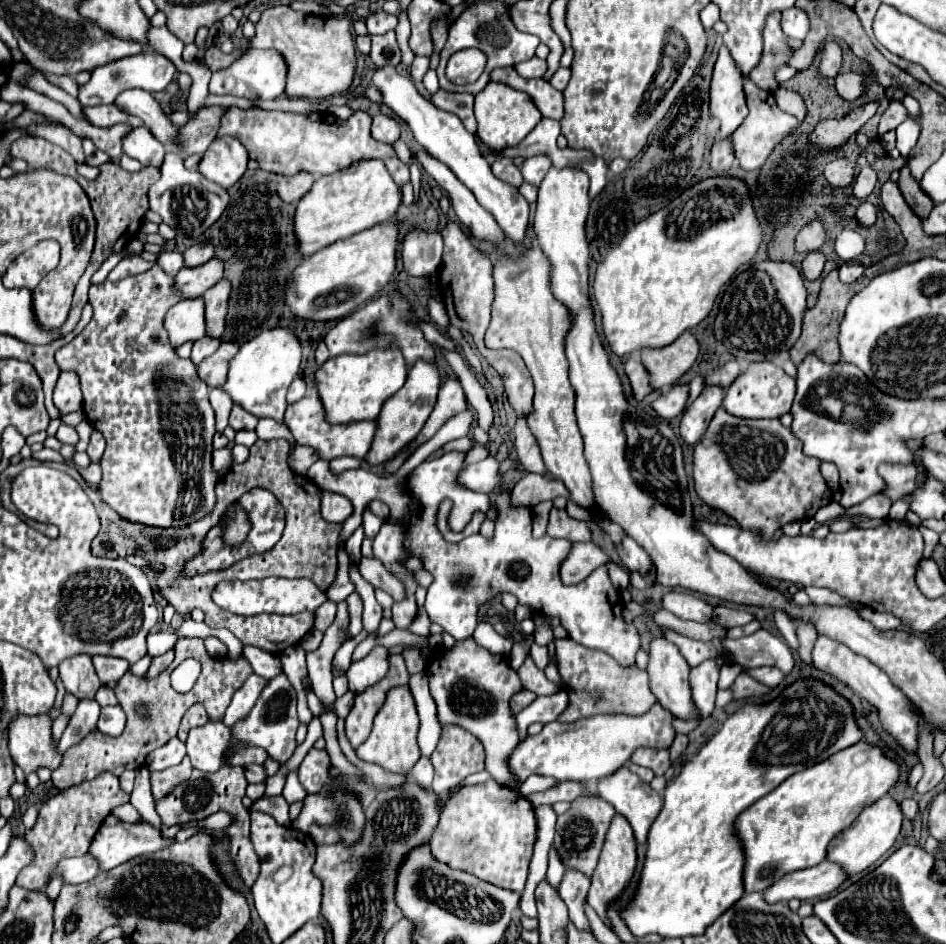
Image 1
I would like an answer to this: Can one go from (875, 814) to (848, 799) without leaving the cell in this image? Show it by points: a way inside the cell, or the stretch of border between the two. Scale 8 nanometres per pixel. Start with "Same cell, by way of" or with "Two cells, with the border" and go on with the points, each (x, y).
Two cells, with the border (827, 860), (828, 848), (834, 841), (834, 838), (845, 829), (848, 829), (865, 807), (874, 805), (875, 801), (890, 794)

